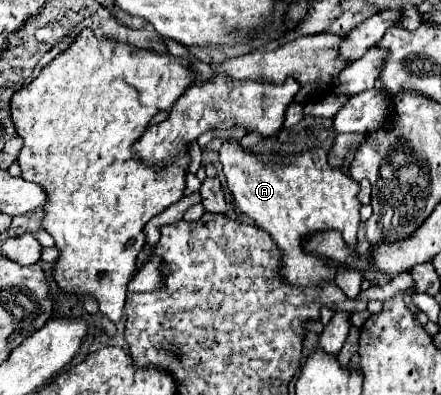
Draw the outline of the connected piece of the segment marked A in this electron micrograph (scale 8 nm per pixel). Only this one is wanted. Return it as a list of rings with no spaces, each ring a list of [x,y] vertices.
[[[224,142],[220,148],[220,162],[224,166],[224,176],[228,188],[234,194],[236,204],[244,214],[248,214],[258,228],[266,230],[274,244],[278,246],[282,260],[276,274],[294,288],[318,288],[334,280],[344,272],[342,264],[320,258],[318,254],[306,252],[308,236],[338,230],[346,246],[354,252],[358,242],[360,226],[360,202],[356,198],[360,186],[356,180],[346,176],[338,168],[330,168],[326,162],[326,152],[314,148],[298,154],[288,166],[270,166],[258,162],[252,154],[244,152],[238,142]]]

